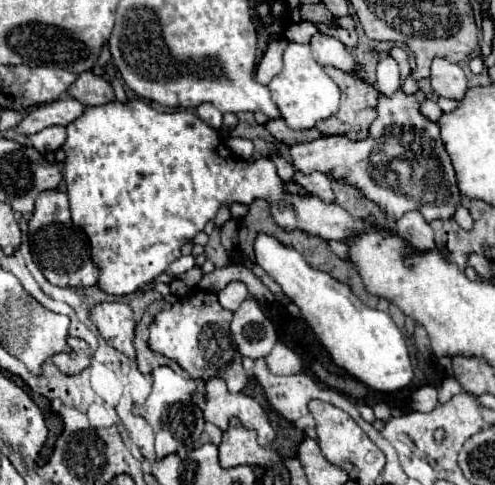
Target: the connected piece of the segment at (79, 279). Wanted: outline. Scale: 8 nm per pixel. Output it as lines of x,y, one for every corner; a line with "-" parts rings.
46,191
40,193
36,199
36,209
32,213
32,219
28,223
30,231
30,245
36,255
40,269
52,269
56,275
44,275
52,285
58,287
92,287
98,281
98,269
94,267
90,259
90,245
86,235
82,235
74,225
70,217
68,197
62,191

